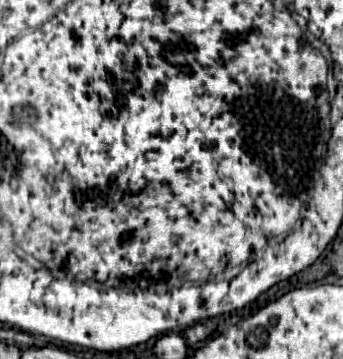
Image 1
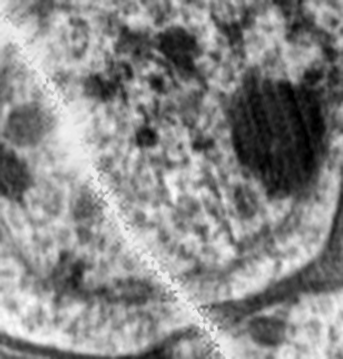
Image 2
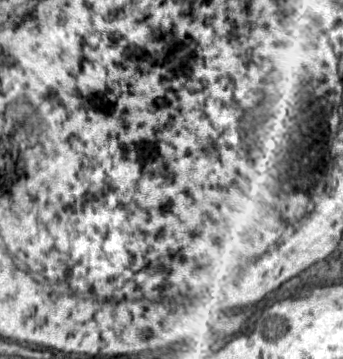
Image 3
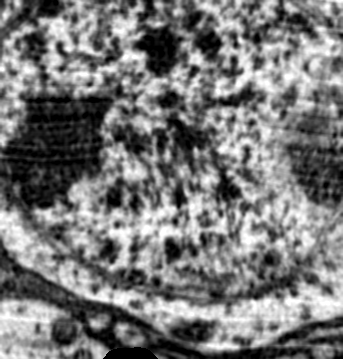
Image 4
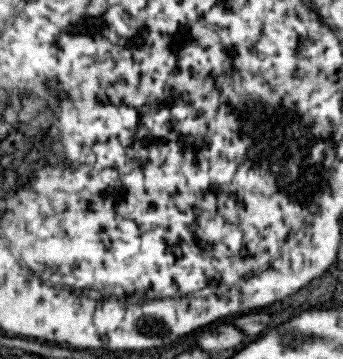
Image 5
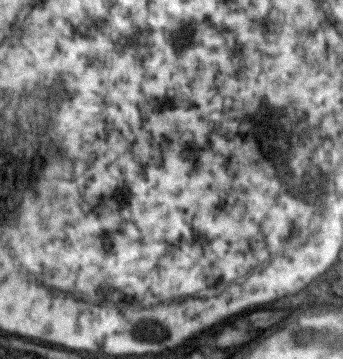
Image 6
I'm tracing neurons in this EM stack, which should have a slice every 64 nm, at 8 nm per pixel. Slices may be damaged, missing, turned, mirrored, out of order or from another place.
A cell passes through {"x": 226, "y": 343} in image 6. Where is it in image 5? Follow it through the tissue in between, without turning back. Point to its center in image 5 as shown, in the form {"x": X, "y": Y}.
{"x": 214, "y": 341}

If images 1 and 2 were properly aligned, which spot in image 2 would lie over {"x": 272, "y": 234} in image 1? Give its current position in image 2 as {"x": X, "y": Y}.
{"x": 262, "y": 231}

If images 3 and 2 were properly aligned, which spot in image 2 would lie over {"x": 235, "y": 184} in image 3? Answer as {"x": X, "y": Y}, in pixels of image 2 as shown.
{"x": 223, "y": 180}

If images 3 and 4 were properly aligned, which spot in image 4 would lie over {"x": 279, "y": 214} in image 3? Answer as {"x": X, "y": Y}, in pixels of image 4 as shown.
{"x": 68, "y": 224}

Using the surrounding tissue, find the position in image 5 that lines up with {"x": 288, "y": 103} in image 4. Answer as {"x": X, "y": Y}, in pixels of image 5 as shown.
{"x": 58, "y": 97}

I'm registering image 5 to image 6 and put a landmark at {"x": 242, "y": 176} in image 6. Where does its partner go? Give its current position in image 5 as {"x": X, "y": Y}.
{"x": 239, "y": 176}

